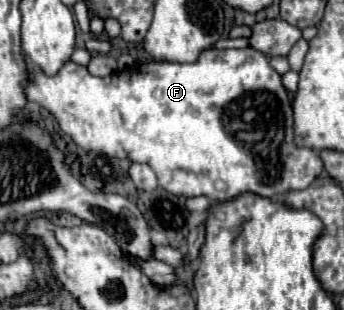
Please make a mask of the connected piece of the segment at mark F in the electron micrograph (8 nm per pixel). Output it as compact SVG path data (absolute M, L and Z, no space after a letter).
M211 48L205 50L197 62L193 64L173 64L173 62L145 62L145 64L137 64L131 70L123 70L123 72L115 72L111 76L105 78L95 78L87 72L85 66L77 66L73 62L67 62L55 76L47 76L43 74L39 68L31 66L31 80L25 88L25 94L31 102L47 108L55 120L59 122L61 130L65 134L69 134L75 144L87 152L99 152L105 156L113 156L113 158L129 158L131 162L143 162L149 164L153 168L153 172L157 174L159 186L165 188L169 194L173 196L209 196L211 202L225 202L225 200L233 200L245 192L253 192L257 196L265 196L269 200L279 200L279 196L291 192L291 190L303 190L307 188L321 172L323 172L323 162L319 158L319 154L311 148L297 148L293 144L293 112L291 112L291 100L287 96L287 90L281 84L281 76L269 66L269 58L255 50L255 48L245 48L245 50L219 50L219 48Z

